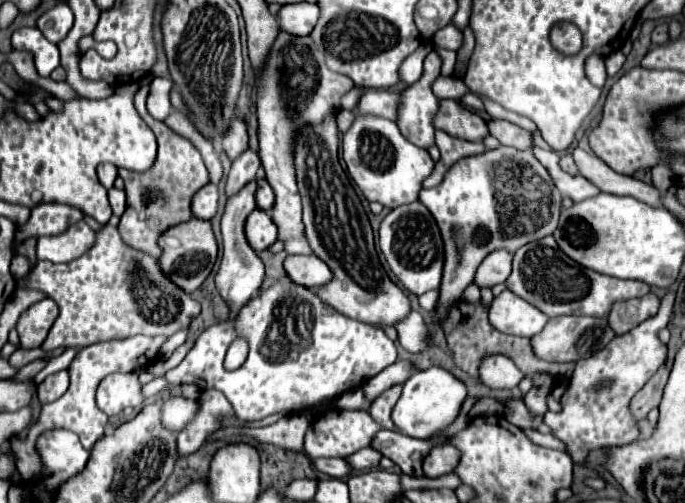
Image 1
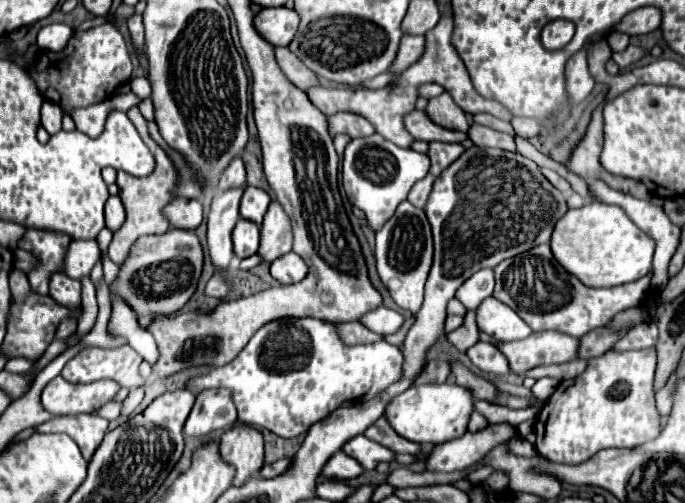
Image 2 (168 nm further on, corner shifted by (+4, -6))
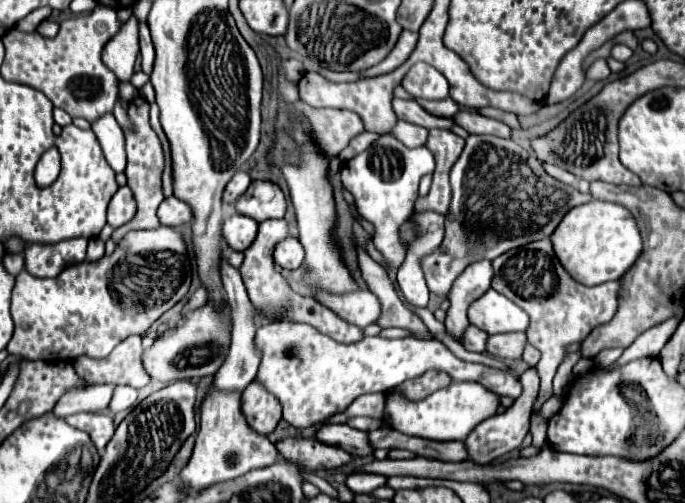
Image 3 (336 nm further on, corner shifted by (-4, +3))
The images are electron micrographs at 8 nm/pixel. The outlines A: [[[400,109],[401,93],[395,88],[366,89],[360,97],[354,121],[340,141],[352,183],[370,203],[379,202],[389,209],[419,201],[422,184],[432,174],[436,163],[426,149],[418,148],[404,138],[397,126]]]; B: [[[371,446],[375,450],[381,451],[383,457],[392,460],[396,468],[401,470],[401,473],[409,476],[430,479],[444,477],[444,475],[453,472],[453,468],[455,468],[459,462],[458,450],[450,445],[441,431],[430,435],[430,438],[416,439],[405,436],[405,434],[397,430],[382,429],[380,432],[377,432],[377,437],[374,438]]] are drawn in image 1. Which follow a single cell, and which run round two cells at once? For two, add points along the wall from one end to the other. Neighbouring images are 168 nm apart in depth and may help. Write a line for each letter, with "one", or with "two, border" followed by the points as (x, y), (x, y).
A: two, border (356, 112), (374, 113), (396, 122)
B: two, border (446, 441), (436, 445), (425, 456), (422, 461), (423, 476)

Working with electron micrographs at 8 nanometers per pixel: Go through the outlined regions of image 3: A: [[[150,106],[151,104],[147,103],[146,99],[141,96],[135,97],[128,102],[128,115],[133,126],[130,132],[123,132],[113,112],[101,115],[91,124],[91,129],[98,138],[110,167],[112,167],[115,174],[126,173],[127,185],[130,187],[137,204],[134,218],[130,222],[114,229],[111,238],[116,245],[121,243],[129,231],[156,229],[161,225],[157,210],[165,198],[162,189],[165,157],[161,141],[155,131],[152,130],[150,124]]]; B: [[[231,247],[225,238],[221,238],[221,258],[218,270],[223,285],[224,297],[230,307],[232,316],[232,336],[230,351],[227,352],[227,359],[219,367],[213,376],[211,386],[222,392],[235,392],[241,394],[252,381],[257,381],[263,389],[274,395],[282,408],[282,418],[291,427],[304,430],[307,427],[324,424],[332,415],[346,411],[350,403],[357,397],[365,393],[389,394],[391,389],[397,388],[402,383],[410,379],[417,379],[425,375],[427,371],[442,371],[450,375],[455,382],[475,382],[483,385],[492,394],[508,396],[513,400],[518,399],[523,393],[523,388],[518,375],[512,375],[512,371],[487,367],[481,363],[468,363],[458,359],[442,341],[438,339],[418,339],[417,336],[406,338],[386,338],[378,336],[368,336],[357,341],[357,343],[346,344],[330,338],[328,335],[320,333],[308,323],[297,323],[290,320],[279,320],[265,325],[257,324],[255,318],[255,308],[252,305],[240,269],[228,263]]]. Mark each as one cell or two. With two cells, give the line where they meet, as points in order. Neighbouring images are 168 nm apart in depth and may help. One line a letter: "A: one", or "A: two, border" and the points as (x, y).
A: two, border (124, 133), (126, 164), (123, 172)
B: two, border (260, 325), (253, 337), (253, 346), (260, 356), (255, 379)

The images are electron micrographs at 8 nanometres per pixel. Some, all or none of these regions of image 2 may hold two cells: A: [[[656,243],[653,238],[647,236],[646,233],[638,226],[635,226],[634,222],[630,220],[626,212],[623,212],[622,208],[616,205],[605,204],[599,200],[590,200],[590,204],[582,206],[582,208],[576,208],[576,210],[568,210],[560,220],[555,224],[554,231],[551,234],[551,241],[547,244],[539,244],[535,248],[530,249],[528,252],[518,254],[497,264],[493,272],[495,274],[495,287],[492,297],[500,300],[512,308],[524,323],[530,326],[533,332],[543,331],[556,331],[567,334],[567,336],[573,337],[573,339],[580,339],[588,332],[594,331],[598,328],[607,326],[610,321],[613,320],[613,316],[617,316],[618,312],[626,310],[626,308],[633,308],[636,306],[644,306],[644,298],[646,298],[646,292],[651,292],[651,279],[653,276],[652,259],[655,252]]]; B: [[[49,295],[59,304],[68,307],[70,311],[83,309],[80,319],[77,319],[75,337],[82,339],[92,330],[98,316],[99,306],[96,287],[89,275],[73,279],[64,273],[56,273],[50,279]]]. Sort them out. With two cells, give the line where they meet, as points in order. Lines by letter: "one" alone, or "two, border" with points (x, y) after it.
A: two, border (549, 243), (553, 257), (589, 287), (620, 285), (652, 271)
B: two, border (79, 279), (80, 293), (80, 307)

